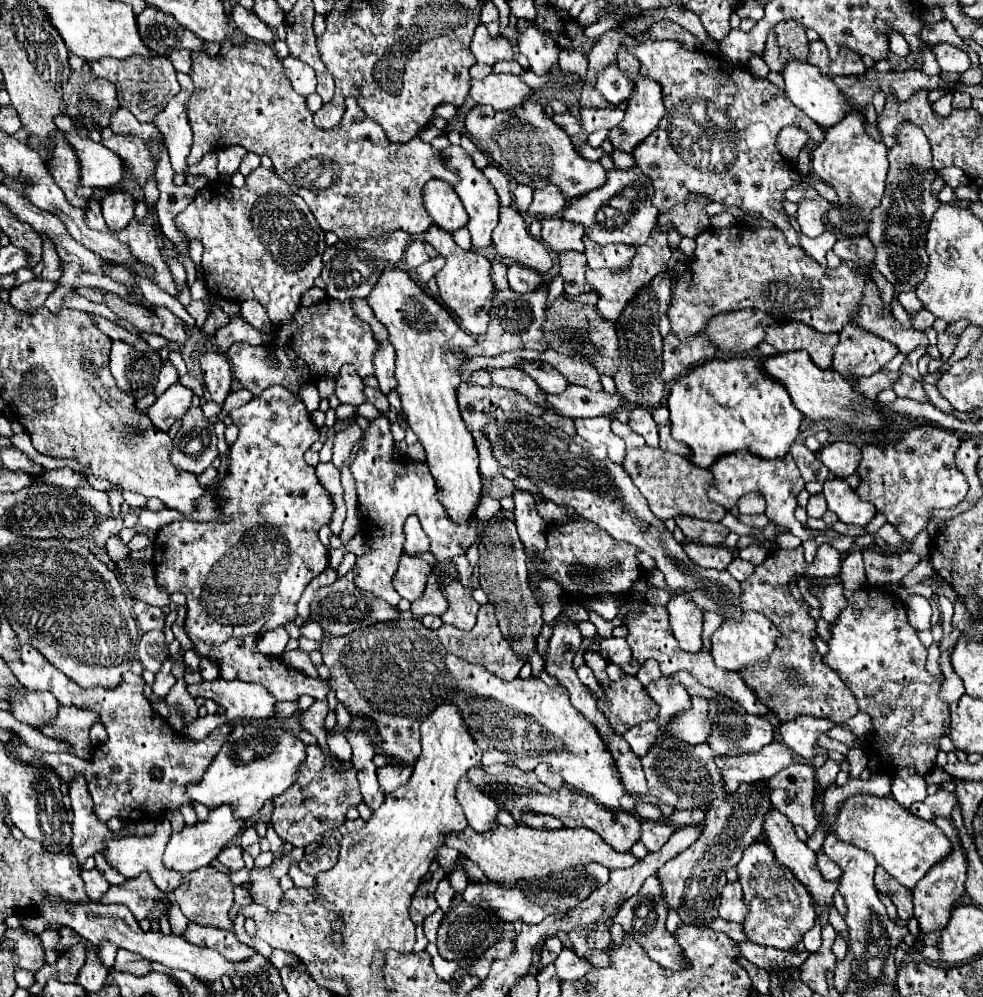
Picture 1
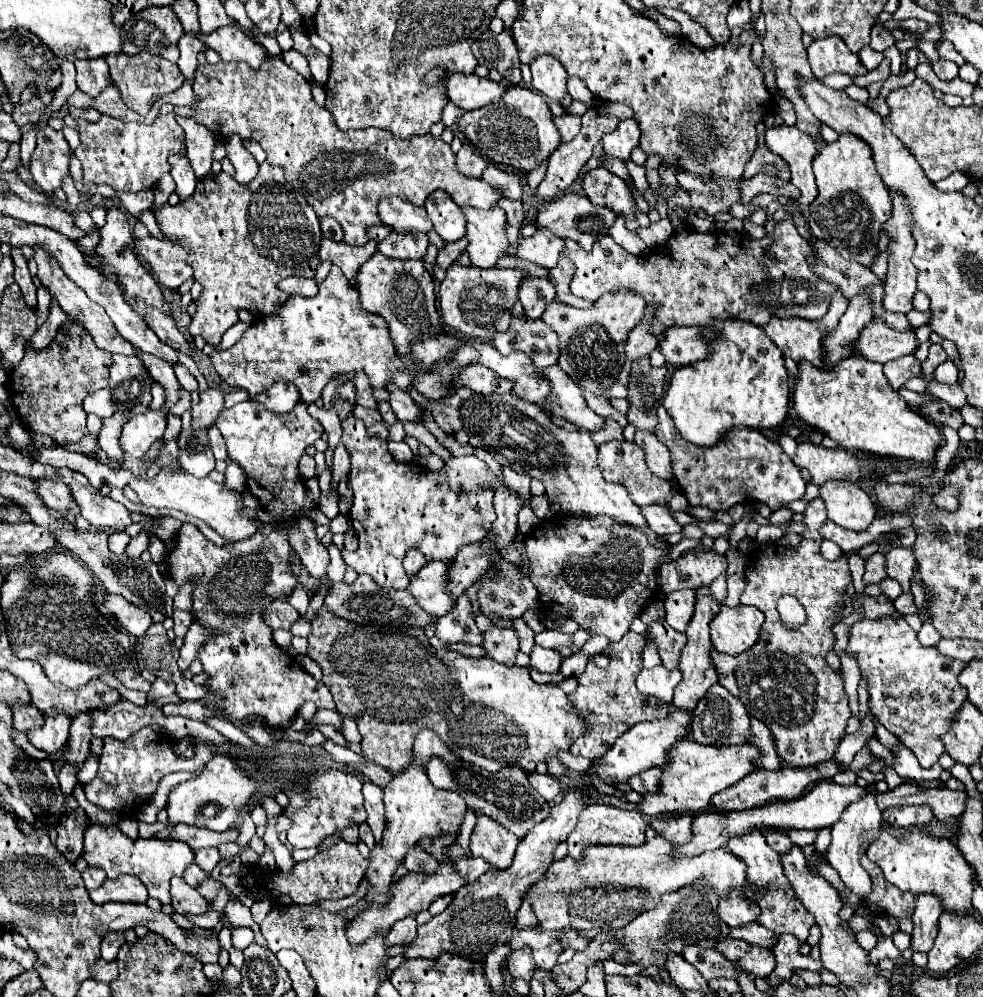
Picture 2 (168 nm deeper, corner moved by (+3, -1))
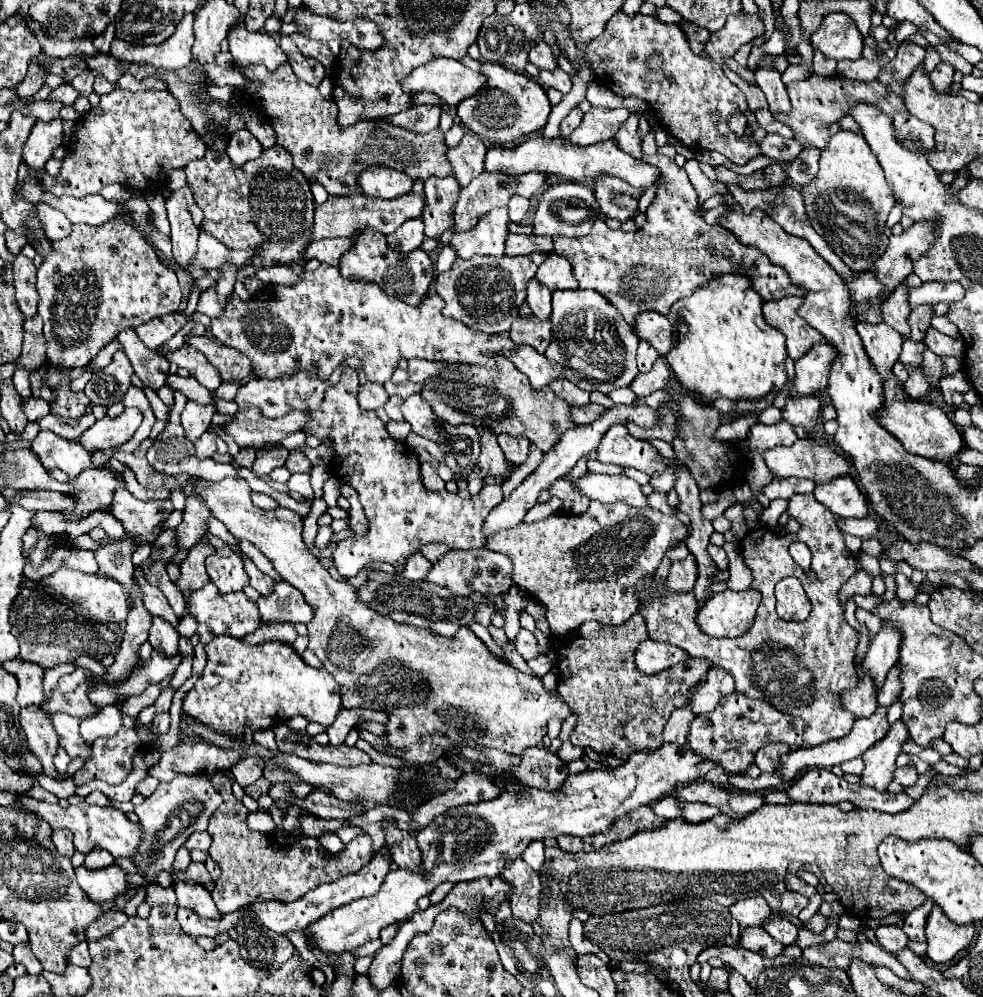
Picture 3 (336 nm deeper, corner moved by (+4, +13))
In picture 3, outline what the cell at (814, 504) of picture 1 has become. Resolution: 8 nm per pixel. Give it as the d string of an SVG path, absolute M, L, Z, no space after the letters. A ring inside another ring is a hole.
M794 494L788 504L788 514L800 524L796 534L778 534L770 528L758 526L748 530L740 542L740 554L752 572L750 588L762 594L754 626L744 636L706 636L696 622L698 604L694 594L668 592L666 586L654 582L654 578L648 578L644 588L640 588L638 600L646 600L646 604L640 606L640 614L646 620L652 640L668 642L686 650L692 658L704 658L712 666L722 666L734 676L736 692L748 694L748 698L764 698L764 702L772 702L776 710L802 718L806 722L804 746L818 746L846 736L856 720L856 716L848 712L840 700L840 696L858 682L854 672L858 636L844 618L840 588L858 566L854 554L844 546L844 534L836 526L836 516L826 506L820 506L814 494ZM796 540L804 542L812 550L810 570L816 572L816 582L810 582L804 570L788 554L788 546ZM784 576L796 576L812 602L812 614L804 622L786 622L776 614L774 586Z

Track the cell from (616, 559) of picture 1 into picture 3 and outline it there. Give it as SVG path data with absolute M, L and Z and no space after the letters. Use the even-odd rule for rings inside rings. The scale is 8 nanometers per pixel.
M592 500L584 514L552 514L544 520L522 522L512 530L496 532L486 546L508 554L514 560L514 584L546 606L546 620L556 640L572 634L586 620L618 626L638 612L638 590L656 572L664 554L686 538L688 530L676 516L666 516L654 508L632 508L622 502L602 504Z

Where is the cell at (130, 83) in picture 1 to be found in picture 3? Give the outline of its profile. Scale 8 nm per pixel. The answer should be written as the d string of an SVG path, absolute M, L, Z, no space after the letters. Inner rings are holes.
M184 14L180 24L176 26L176 32L158 46L114 38L110 54L126 64L148 66L154 70L180 70L192 62L192 44L194 44L192 20L194 14Z

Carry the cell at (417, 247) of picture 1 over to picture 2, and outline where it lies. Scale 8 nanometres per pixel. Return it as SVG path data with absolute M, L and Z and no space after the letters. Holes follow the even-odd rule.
M391 232L391 236L379 244L379 250L385 256L397 258L397 260L411 260L411 258L421 260L425 256L427 244L429 244L427 234L423 234L423 232L417 232L417 234Z

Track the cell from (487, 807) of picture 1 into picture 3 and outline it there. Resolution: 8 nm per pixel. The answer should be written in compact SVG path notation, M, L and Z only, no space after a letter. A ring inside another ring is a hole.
M516 858L508 862L508 866L504 866L500 876L512 884L510 894L512 914L528 924L536 924L540 910L540 890L542 890L538 874L530 866L526 866L522 858Z

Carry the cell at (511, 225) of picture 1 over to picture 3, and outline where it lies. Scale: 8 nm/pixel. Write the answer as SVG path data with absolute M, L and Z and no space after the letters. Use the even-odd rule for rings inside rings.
M512 196L508 208L510 208L510 220L512 220L512 222L522 222L524 216L528 214L530 200L526 200L526 198L522 198L522 196Z

